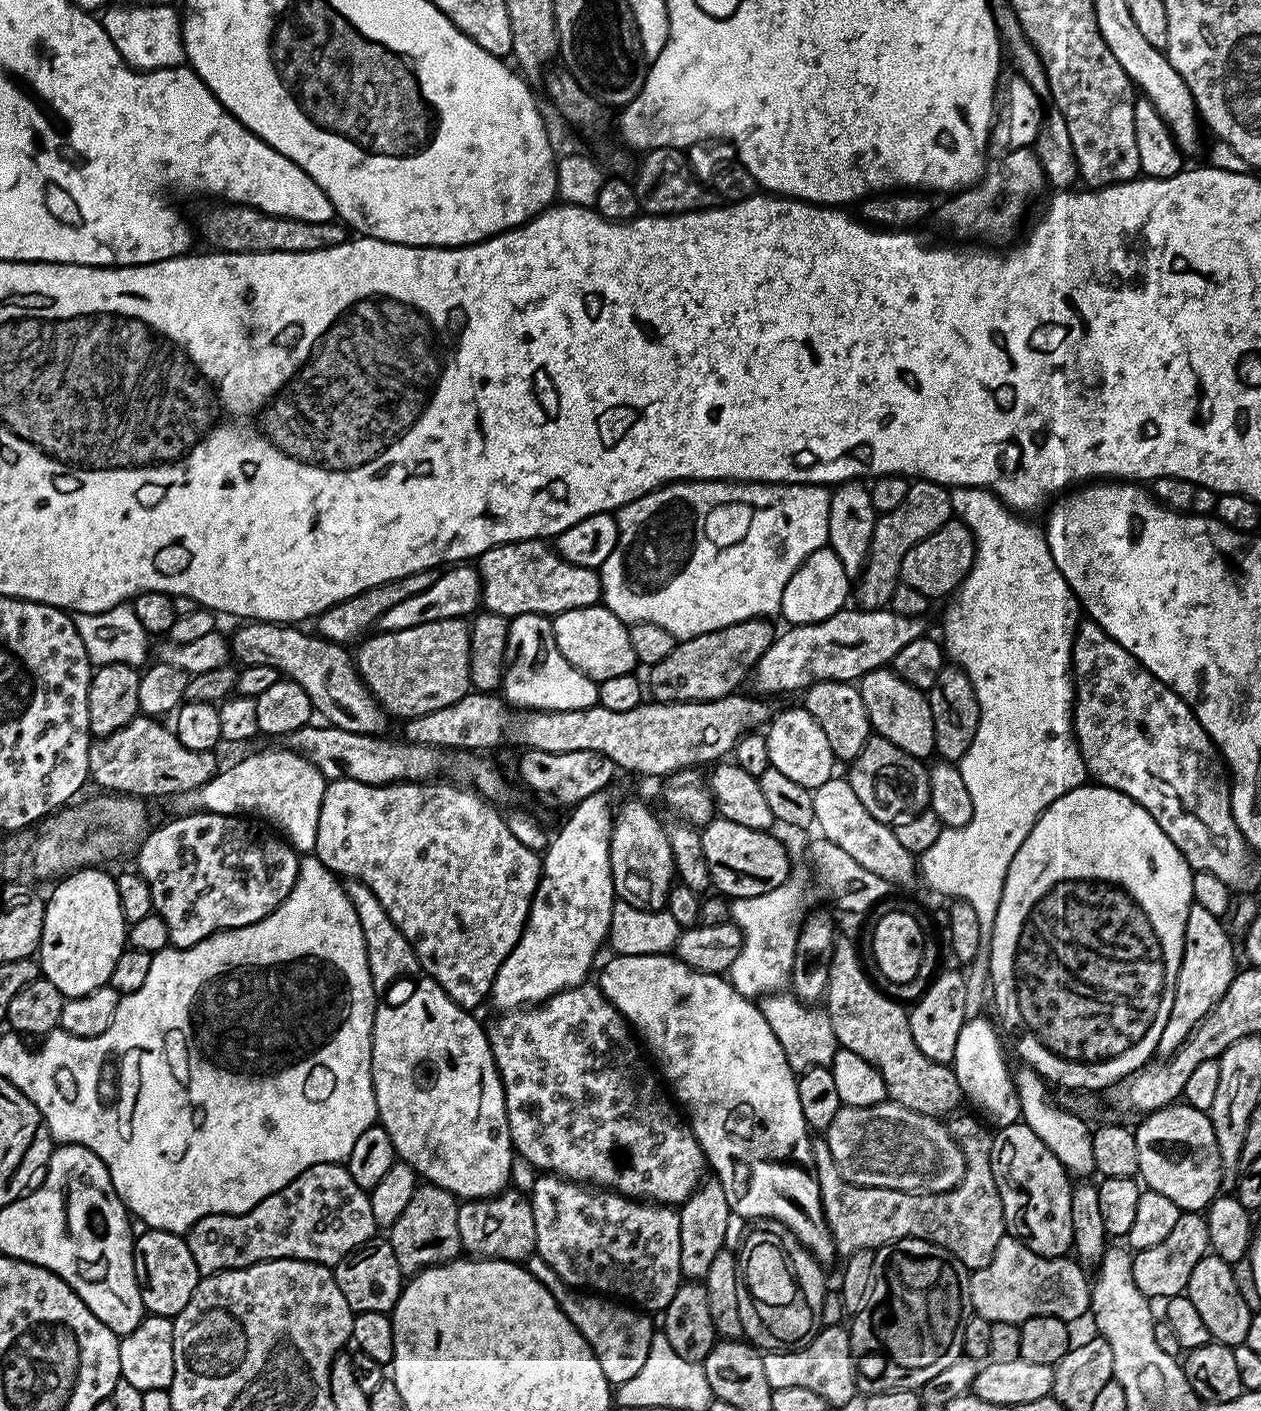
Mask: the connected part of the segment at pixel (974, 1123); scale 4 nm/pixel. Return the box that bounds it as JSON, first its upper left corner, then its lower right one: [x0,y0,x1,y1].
[812,1114,1007,1271]

